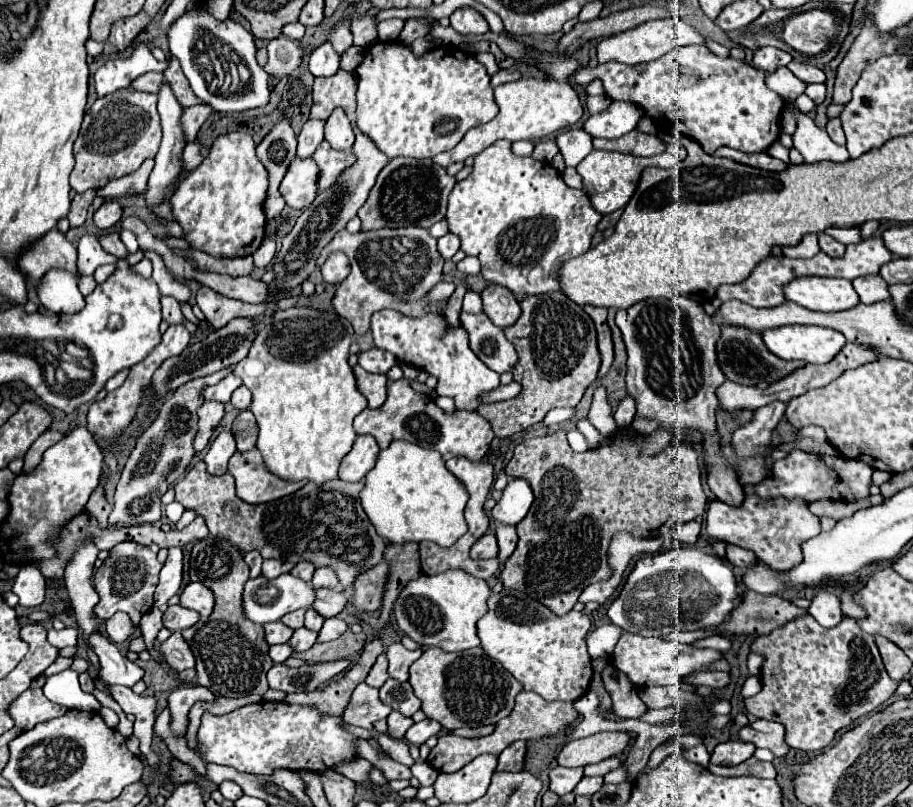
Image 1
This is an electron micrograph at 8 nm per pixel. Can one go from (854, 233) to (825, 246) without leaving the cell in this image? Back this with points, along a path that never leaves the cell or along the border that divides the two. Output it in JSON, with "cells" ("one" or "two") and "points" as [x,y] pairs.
{"cells":"two","points":[[825,232],[832,236],[832,238],[838,240],[838,242],[847,245]]}

